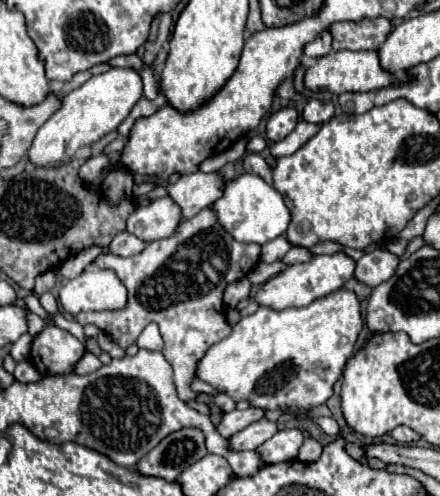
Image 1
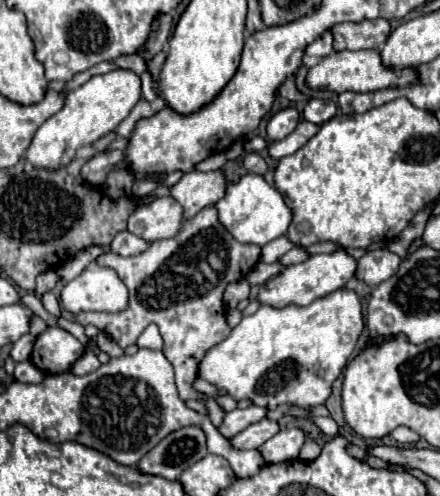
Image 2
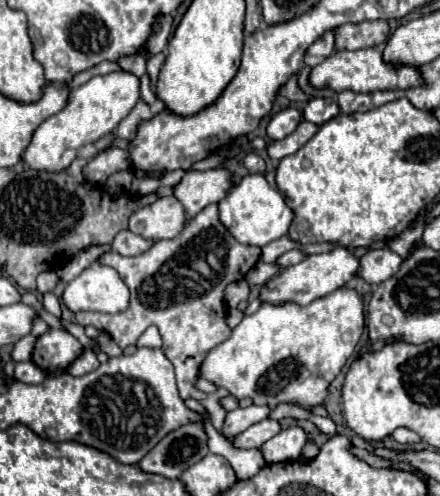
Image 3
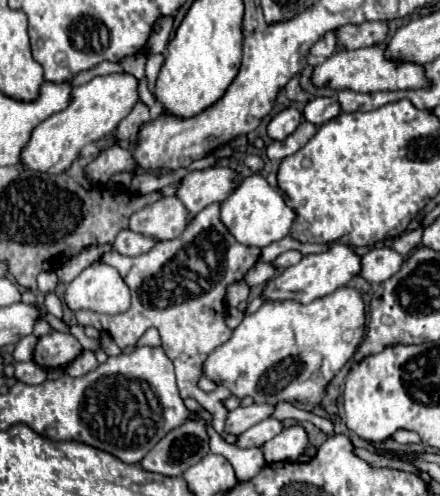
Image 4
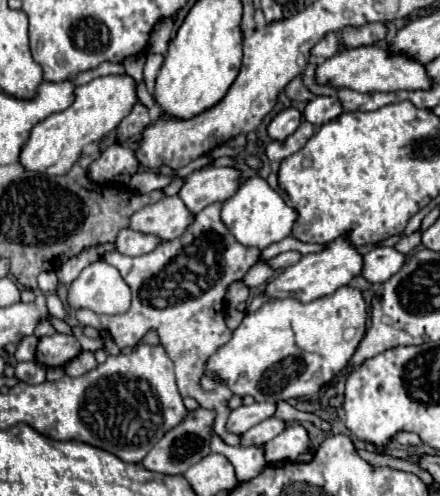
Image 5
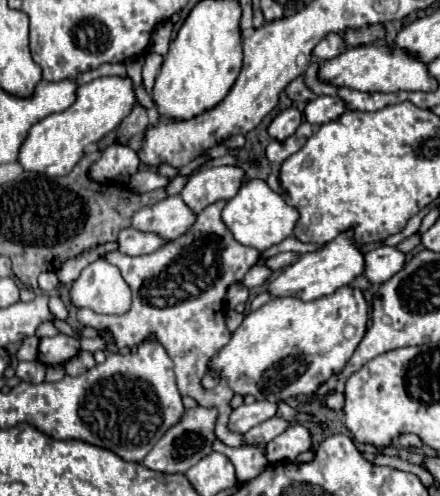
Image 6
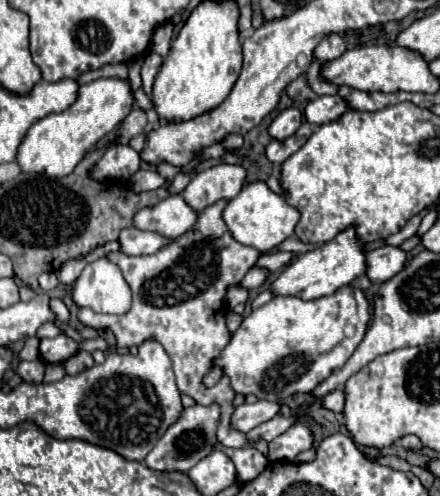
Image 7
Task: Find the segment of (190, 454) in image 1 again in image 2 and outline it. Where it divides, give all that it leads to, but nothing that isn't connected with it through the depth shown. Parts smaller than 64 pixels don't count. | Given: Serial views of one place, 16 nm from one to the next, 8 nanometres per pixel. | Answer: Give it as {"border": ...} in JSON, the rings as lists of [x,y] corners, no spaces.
{"border":[[[186,426],[168,434],[136,464],[136,468],[142,474],[176,480],[184,468],[196,464],[206,454],[208,450],[204,432],[196,426]]]}

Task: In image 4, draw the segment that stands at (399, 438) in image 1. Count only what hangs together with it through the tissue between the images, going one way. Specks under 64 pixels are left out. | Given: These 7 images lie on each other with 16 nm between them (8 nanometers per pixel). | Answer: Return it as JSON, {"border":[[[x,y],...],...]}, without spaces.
{"border":[[[396,430],[392,438],[400,444],[418,444],[420,442],[420,436],[416,432],[410,432],[410,430]]]}

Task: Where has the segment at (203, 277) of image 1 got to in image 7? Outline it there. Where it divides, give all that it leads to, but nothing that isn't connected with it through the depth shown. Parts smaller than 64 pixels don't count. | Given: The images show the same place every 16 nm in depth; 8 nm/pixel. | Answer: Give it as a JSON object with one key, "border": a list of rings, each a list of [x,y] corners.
{"border":[[[218,200],[216,204],[204,208],[198,214],[196,224],[186,234],[160,248],[160,252],[148,256],[126,256],[122,252],[110,252],[106,258],[122,270],[124,280],[132,288],[132,308],[122,316],[80,310],[78,320],[84,326],[96,330],[112,330],[118,348],[140,346],[142,342],[156,338],[174,364],[178,390],[192,396],[198,404],[220,404],[220,428],[216,430],[218,442],[230,448],[252,446],[262,454],[268,454],[268,442],[248,442],[242,432],[230,428],[230,416],[234,412],[234,390],[230,384],[218,382],[214,388],[206,388],[202,384],[202,378],[212,368],[212,360],[232,338],[224,322],[226,290],[232,284],[240,284],[244,274],[256,264],[260,256],[256,248],[248,248],[232,238],[228,226],[222,220],[224,206],[226,200]]]}

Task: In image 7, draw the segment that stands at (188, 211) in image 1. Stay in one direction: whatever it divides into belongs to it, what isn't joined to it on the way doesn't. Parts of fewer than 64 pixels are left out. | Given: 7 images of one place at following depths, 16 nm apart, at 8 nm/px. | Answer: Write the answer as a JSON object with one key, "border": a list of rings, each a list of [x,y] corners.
{"border":[[[214,166],[202,172],[196,172],[188,186],[182,190],[182,198],[196,212],[202,212],[206,206],[218,200],[230,200],[240,192],[246,180],[246,170],[242,166]]]}

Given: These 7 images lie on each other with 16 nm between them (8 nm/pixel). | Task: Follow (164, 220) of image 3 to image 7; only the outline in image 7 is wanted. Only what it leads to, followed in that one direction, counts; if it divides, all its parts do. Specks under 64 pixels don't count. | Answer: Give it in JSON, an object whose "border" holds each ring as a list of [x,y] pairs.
{"border":[[[180,194],[168,196],[152,208],[142,208],[134,216],[134,228],[158,232],[164,238],[178,238],[196,224],[198,214],[182,200]]]}

